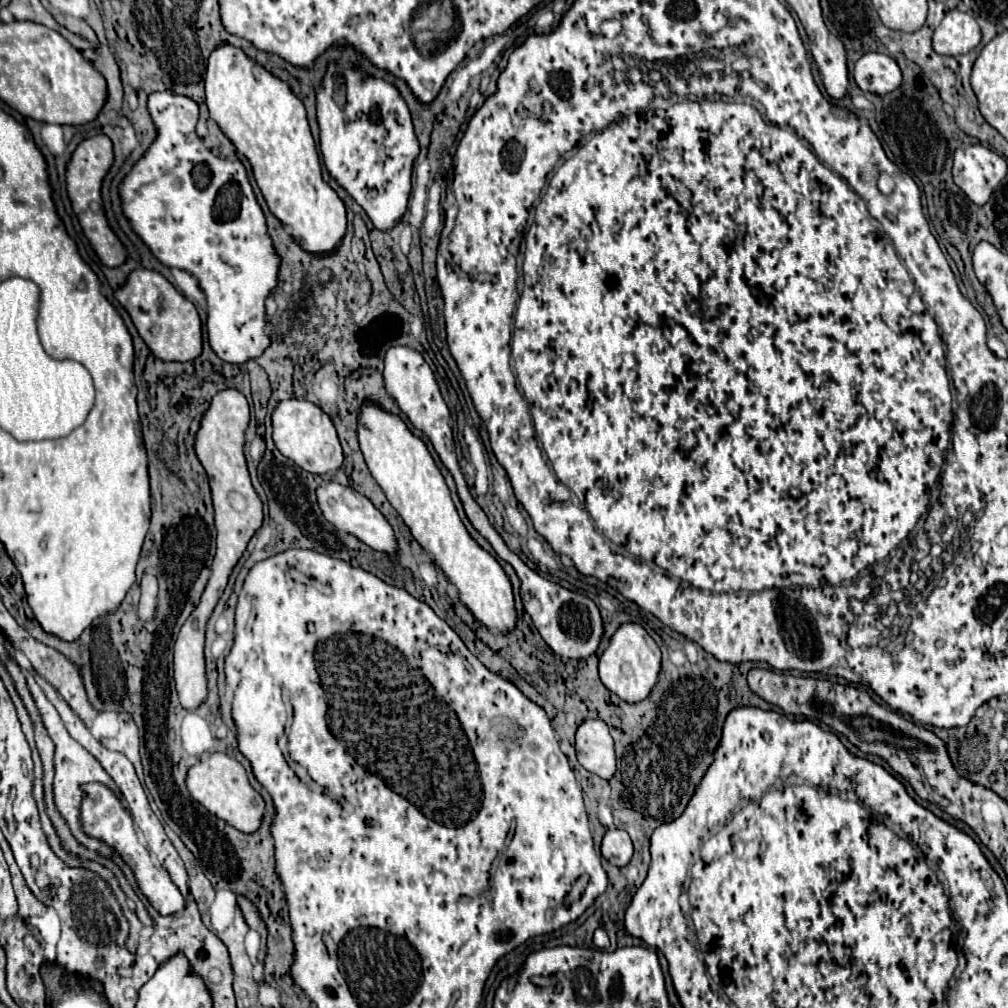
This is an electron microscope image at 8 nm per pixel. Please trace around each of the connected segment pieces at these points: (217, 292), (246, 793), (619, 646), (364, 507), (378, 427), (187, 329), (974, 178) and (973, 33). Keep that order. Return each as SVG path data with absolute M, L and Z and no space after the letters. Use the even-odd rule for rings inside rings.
M151 92L147 98L147 110L157 130L155 142L147 148L147 152L133 164L131 172L119 184L119 198L121 210L129 220L133 232L143 240L143 244L151 250L151 254L169 268L179 268L189 272L197 278L199 288L205 292L207 300L207 334L209 346L213 352L231 364L243 364L251 358L259 358L265 348L271 344L269 336L265 334L265 298L277 286L277 270L279 270L279 256L273 250L271 238L267 234L267 222L263 216L261 206L255 200L251 184L247 180L247 172L239 160L223 160L213 156L195 134L195 124L199 116L199 106L187 98L165 92ZM197 166L205 166L209 170L209 184L205 188L197 188L193 178L193 170ZM227 182L235 182L241 190L241 204L237 218L229 222L217 222L213 218L213 204L215 198Z
M215 752L207 760L199 760L195 766L191 766L185 778L185 786L191 792L193 800L197 800L211 814L225 820L239 832L255 832L259 828L261 818L265 814L263 798L251 788L243 766L227 754Z
M623 624L611 638L609 648L603 652L599 660L599 676L605 688L617 694L621 700L629 704L637 704L649 696L653 684L657 682L661 670L661 650L657 642L643 630L639 624Z
M331 480L325 486L317 488L317 500L319 500L319 508L325 516L325 520L331 522L337 530L343 530L343 532L349 532L349 534L357 536L361 542L369 544L373 550L395 552L397 540L395 540L393 528L389 526L385 516L371 504L371 500L367 500L363 494L355 492L349 486L343 486L343 484Z
M365 404L361 408L359 444L371 476L377 480L391 506L403 518L411 536L425 552L433 556L445 580L457 588L459 602L467 606L475 620L487 630L499 634L513 632L517 624L517 610L511 582L499 562L469 536L451 500L445 478L433 462L427 446L409 432L399 416L389 414L373 404Z
M145 268L133 270L125 284L115 290L115 298L129 312L139 336L159 360L189 362L201 354L201 318L195 306L159 272Z
M975 144L955 150L953 180L979 206L983 206L1007 174L1003 156L987 146Z
M951 10L933 34L933 48L943 56L961 56L981 42L979 24L961 10Z

